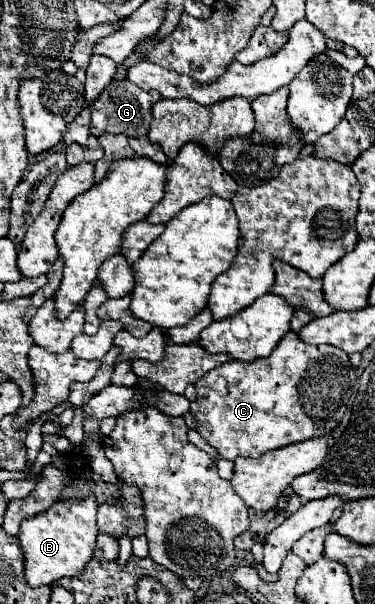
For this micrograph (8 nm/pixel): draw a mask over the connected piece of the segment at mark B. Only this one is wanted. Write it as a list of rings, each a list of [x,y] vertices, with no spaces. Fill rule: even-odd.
[[[95,497],[67,499],[53,503],[53,507],[49,507],[47,511],[21,523],[17,539],[23,551],[25,581],[31,587],[51,585],[61,577],[79,577],[83,573],[83,567],[93,559],[97,539],[95,513],[97,513]]]

